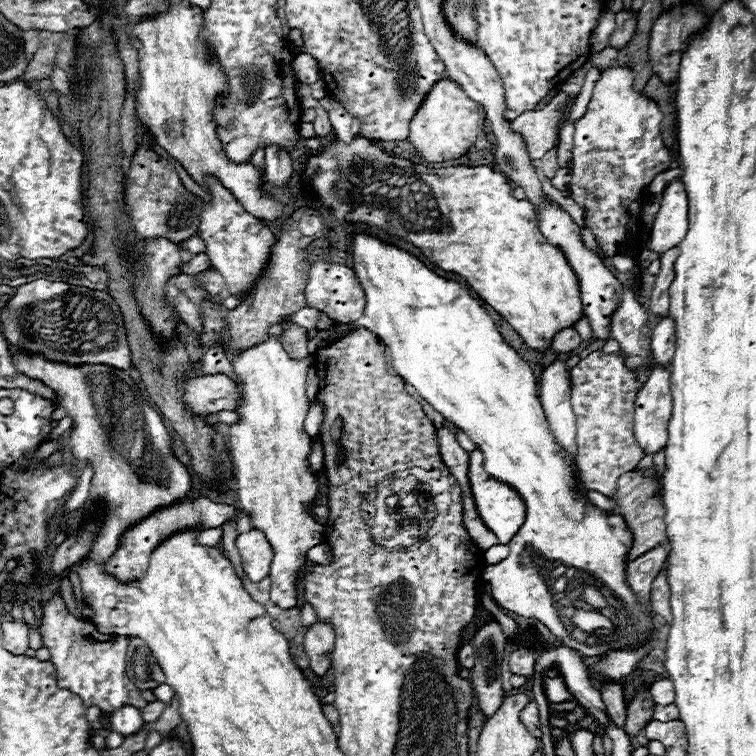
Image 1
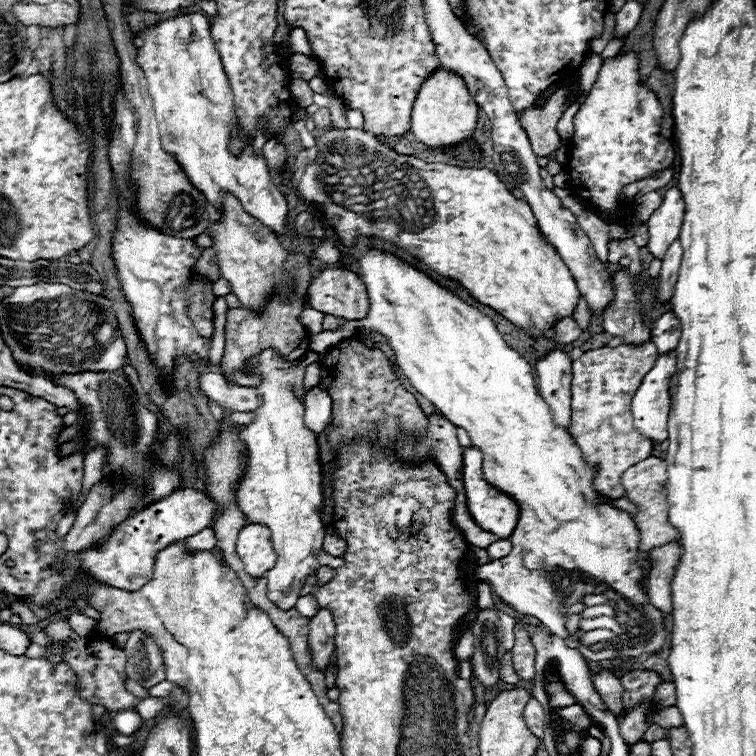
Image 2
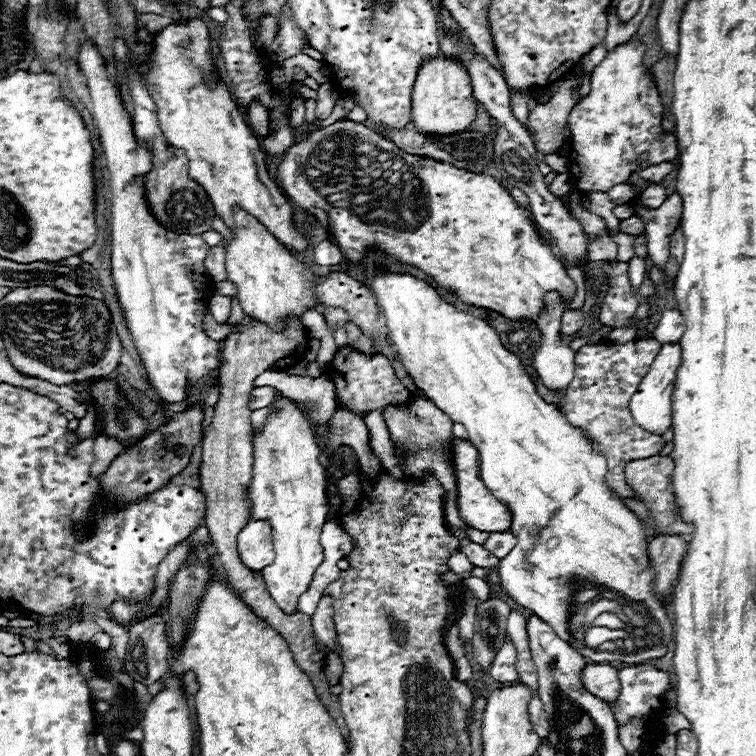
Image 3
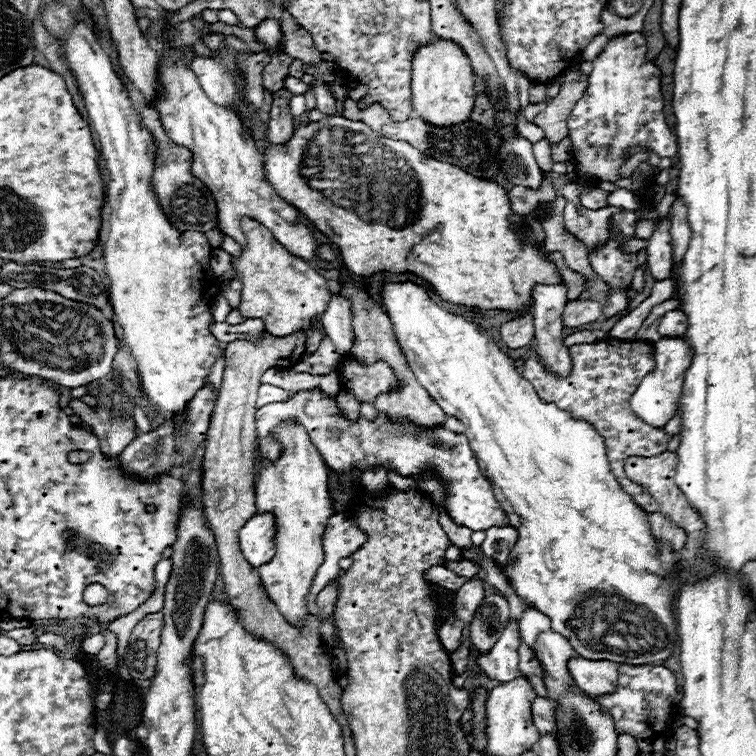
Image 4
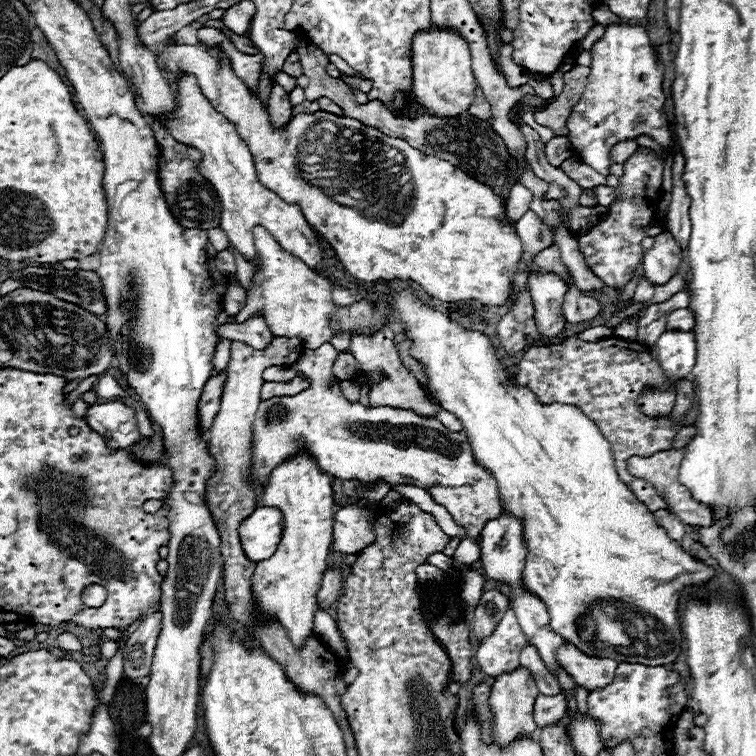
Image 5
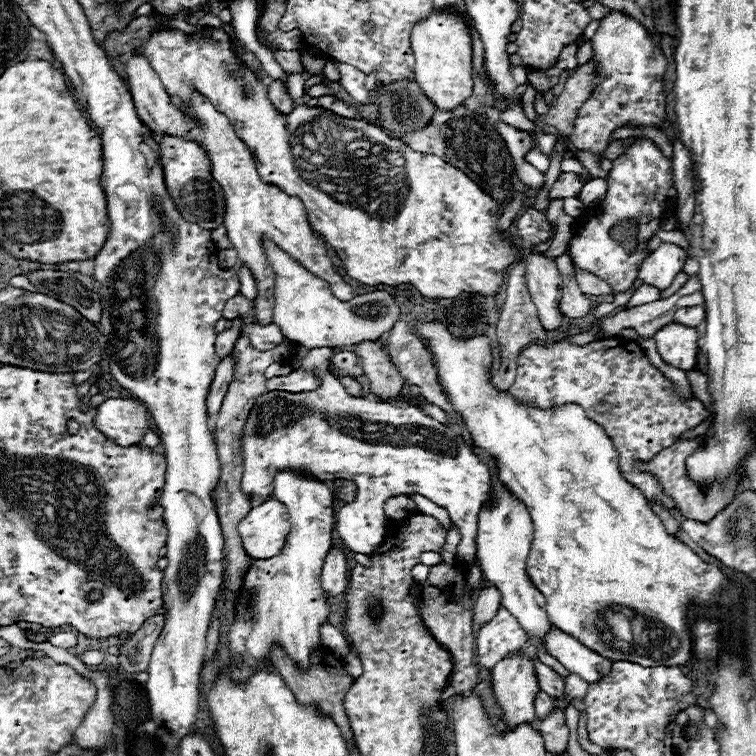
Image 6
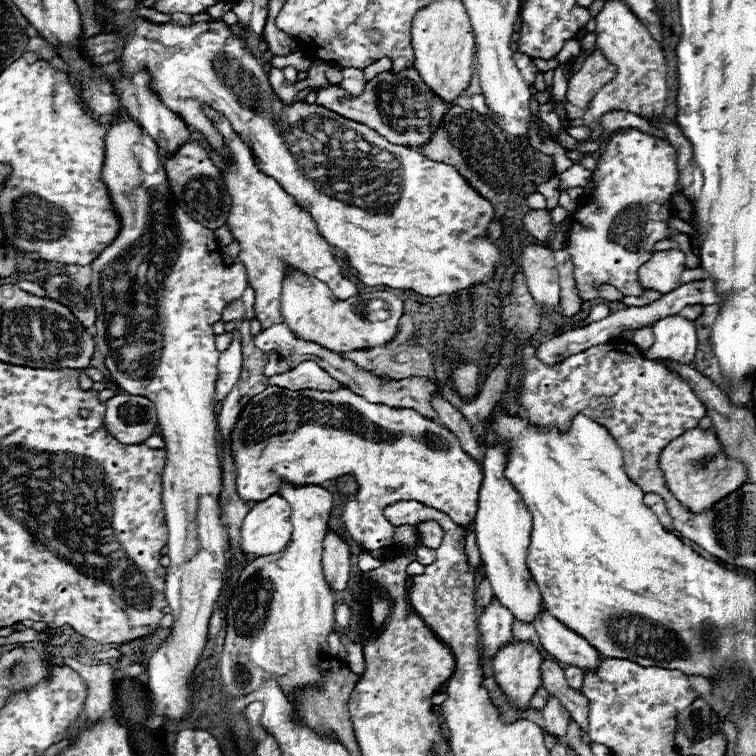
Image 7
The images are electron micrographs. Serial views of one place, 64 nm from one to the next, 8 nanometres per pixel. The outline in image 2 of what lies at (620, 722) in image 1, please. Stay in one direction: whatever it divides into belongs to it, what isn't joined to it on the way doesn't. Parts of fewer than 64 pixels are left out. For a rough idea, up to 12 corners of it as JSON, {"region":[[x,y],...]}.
{"region":[[604,670],[594,674],[594,688],[616,718],[622,718],[622,684]]}

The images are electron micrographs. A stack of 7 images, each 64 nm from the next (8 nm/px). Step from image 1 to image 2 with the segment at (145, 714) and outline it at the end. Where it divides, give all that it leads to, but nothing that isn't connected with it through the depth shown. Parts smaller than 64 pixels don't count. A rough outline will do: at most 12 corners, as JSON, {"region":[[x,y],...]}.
{"region":[[162,698],[141,699],[136,710],[144,720],[165,706]]}

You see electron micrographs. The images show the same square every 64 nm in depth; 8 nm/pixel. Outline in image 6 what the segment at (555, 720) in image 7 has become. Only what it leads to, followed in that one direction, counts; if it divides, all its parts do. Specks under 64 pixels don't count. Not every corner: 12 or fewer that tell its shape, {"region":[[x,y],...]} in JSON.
{"region":[[564,712],[538,724],[548,754],[564,754],[568,726]]}

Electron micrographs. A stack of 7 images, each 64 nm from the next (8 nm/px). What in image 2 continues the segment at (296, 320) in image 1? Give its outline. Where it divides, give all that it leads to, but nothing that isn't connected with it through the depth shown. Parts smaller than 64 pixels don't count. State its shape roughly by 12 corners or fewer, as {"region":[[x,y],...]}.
{"region":[[306,306],[298,320],[308,332],[322,332],[322,312]]}

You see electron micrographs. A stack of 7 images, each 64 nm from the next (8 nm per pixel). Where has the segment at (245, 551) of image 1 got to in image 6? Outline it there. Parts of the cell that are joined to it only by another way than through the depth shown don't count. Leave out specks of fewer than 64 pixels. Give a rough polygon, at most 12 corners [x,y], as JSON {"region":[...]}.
{"region":[[266,500],[238,524],[254,560],[276,556],[290,532],[278,500]]}

